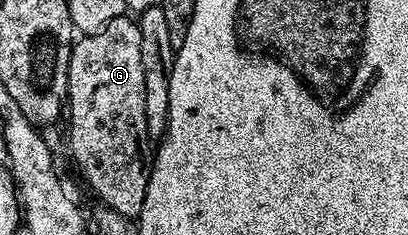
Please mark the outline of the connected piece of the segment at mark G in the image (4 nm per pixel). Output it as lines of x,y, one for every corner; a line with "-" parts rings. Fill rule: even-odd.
122,16
111,20
107,28
103,28
97,34
87,34
78,37
73,44
73,51
69,57
69,97
67,99
67,118
69,114
69,150
73,153
73,160
77,164
77,170
89,181
89,186
98,194
100,205
110,206
115,212
131,219
137,219
141,215
143,200
147,196
147,180
149,179
150,159
145,158
145,145
151,142
147,132
147,108
145,107
145,89
143,88
143,51
139,45
139,28
136,21
129,16

